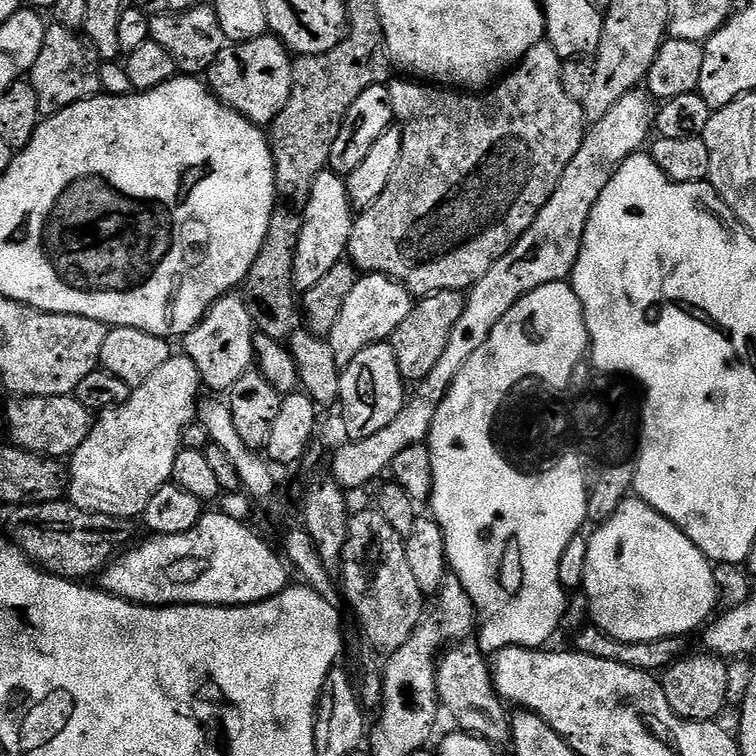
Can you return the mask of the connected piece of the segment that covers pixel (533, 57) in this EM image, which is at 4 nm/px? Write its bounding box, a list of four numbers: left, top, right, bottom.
[346,47,586,298]

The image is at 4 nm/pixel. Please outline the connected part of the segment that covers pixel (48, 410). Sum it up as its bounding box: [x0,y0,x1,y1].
[8,396,94,457]

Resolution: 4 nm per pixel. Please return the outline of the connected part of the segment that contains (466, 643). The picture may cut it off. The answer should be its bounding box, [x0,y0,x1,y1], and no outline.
[436,639,510,746]

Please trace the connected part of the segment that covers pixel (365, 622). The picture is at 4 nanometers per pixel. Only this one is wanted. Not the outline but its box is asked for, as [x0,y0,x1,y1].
[340,510,426,654]

